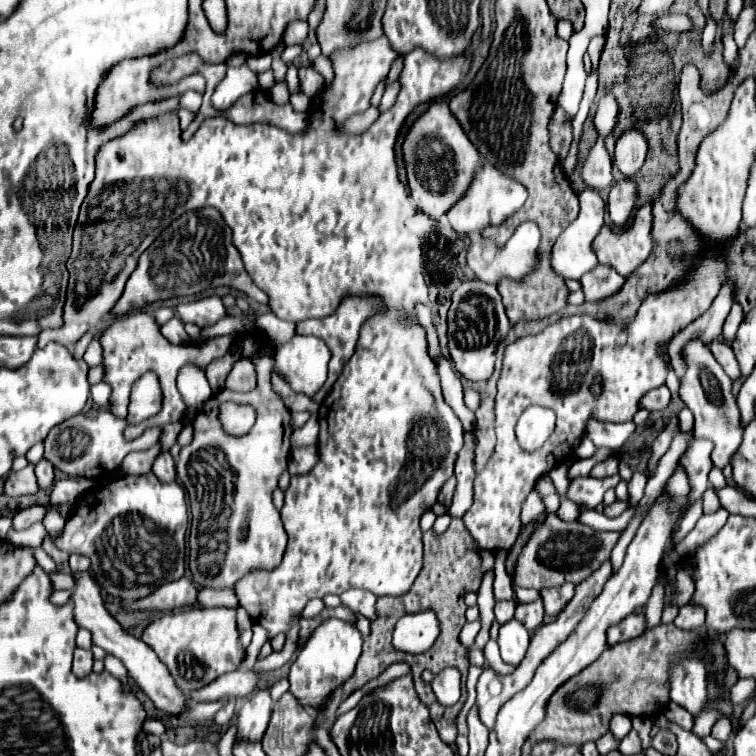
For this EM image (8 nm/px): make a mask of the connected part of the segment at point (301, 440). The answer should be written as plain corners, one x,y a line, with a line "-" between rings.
311,416
303,428
291,434
291,448
305,448
317,444
317,420

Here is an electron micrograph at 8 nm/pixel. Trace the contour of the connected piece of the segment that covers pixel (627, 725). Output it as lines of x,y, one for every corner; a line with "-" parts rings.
615,714
611,718
609,728
617,738
623,738
632,729
632,717
627,714

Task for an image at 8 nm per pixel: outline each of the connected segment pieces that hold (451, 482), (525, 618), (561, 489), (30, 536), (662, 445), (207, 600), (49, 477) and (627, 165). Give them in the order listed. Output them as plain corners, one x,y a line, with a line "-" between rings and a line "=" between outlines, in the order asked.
449,478
449,480
447,480
447,484
441,488
437,502
441,502
443,506
451,506
451,498
453,498
453,492
455,492
455,478
=
535,600
531,603
519,602
517,610
515,610
515,618
521,620
523,626
533,634
543,624
543,618
545,618
543,602
541,600
=
561,463
548,473
561,499
565,497
572,482
567,476
568,467
568,465
=
42,522
35,523
31,527
16,531
11,528
7,533
6,540
15,546
29,546
37,548
46,535
46,529
=
677,416
671,418
669,426
665,428
665,432
663,432
663,434
653,442
653,446
651,446
651,458
649,458
649,472
651,472
651,474
655,472
657,460
667,452
671,440
673,440
673,436
675,436
675,432
677,432
=
211,588
199,590
197,602
205,608
209,608
209,606
233,606
233,608
237,608
235,592
217,592
217,590
211,590
=
41,458
41,462
37,464
37,482
41,484
41,488
51,488
53,484
53,476
55,476
55,466
45,458
=
633,128
617,140
613,162
622,174
627,178
633,178
641,170
646,154
647,141
639,129

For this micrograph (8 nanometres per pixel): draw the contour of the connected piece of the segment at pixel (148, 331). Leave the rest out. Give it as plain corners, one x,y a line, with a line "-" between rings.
135,312
129,316
119,316
115,318
99,336
101,348
103,348
103,368
105,368
105,376
103,382
107,382
111,386
111,398
109,398
109,412
113,412
119,418
125,418
127,412
127,404
129,404
129,388
133,384
133,380
137,380
137,376
141,376
141,372
147,372
149,368
153,368
161,380
161,388
165,392
165,404
163,410
153,418
153,420
145,420
145,424
139,426
127,426
125,428
125,440
131,442
135,438
139,438
147,428
163,428
165,424
173,422
173,420
181,420
184,417
186,406
181,400
181,394
177,390
176,379
179,366
183,366
185,362
195,362
201,368
205,368
211,360
221,358
225,354
225,348
229,348
229,338
221,336
215,338
211,342
201,344
197,350
197,344
179,344
173,345
167,342
167,338
159,332
159,324
155,320
155,316
151,316
149,312

